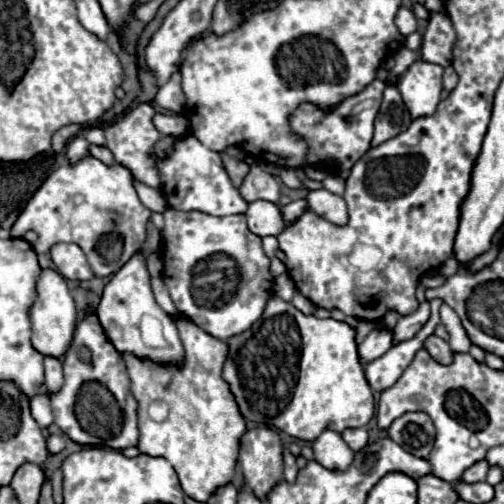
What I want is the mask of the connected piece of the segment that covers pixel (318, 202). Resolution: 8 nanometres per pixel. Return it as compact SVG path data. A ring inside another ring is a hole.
M326 189L318 191L308 191L306 195L308 209L320 215L322 219L334 223L334 225L346 225L348 223L348 211L346 211L346 201L340 195L334 195Z

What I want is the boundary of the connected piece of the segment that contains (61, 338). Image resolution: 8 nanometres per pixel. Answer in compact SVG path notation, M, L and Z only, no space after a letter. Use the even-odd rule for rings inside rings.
M42 269L36 283L36 301L30 307L30 323L32 323L32 345L42 355L62 357L72 341L76 327L76 305L66 285L66 279L56 269Z

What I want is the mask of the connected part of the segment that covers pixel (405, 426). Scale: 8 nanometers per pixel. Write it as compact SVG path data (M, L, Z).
M410 411L398 417L390 427L388 435L408 453L428 459L428 453L434 445L434 423L422 411Z

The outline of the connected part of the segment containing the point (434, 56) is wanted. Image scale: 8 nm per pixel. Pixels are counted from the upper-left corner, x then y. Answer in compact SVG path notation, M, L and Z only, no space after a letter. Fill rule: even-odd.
M434 11L428 21L428 29L422 41L422 59L448 67L450 65L450 49L454 45L454 27L450 25L450 17L444 11Z

